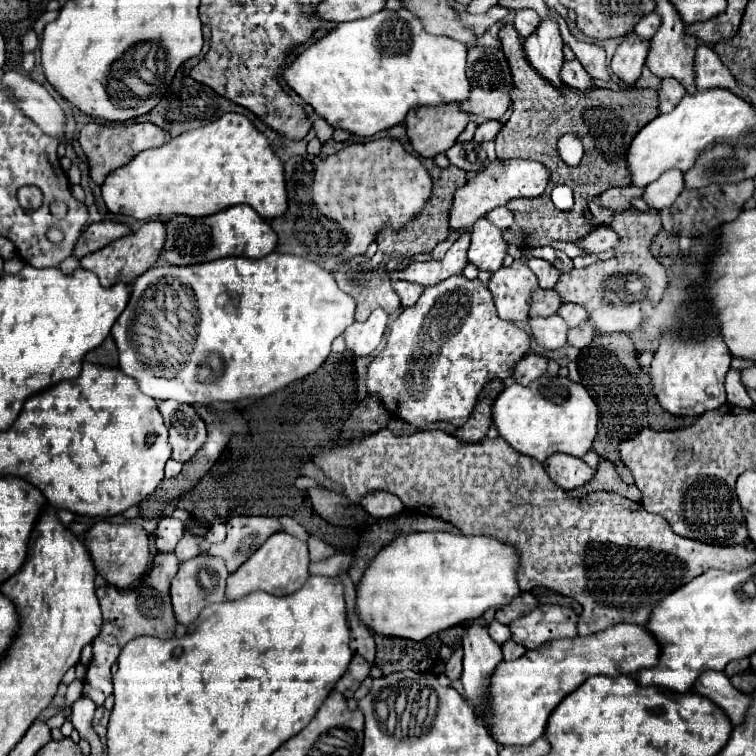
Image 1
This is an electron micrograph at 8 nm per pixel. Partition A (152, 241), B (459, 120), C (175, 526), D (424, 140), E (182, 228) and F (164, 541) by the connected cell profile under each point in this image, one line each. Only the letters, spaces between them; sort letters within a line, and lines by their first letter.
A
B D
C F
E

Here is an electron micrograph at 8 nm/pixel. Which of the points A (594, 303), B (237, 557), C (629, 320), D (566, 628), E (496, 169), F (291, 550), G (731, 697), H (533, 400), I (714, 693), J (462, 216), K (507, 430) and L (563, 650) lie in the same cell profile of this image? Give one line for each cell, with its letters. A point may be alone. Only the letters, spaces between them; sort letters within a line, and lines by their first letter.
A C
B
D
E J
F
G I
H K
L

